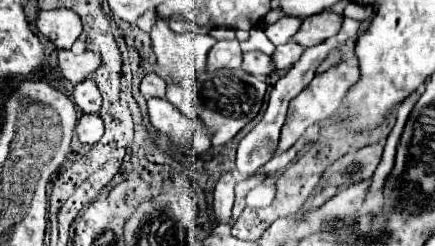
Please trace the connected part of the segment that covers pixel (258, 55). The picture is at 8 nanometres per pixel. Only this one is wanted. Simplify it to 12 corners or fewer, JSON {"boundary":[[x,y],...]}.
{"boundary":[[244,52],[242,70],[266,78],[274,72],[272,58]]}

